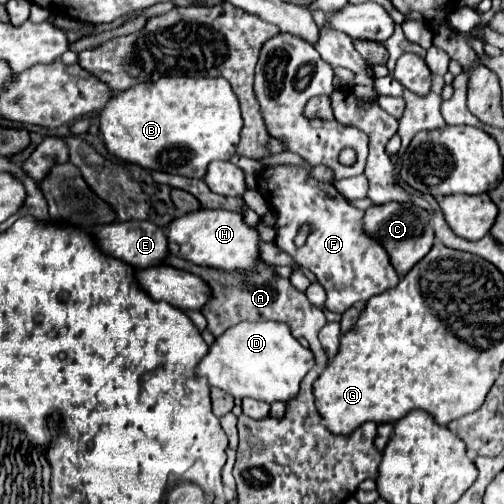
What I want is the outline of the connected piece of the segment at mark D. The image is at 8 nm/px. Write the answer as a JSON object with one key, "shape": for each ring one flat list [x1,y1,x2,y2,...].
{"shape":[[244,322,232,326,224,336,218,336,204,360,196,366,198,376,206,376,210,386,228,392,234,398,254,398,262,402,290,402,302,378,314,366,314,354,304,348,290,332,288,324,280,322]]}

